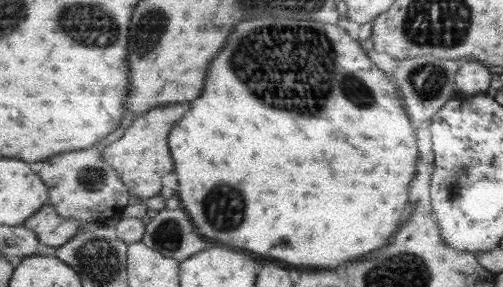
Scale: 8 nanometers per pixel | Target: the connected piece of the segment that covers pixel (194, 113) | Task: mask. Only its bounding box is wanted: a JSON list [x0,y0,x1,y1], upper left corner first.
[170,17,417,271]

